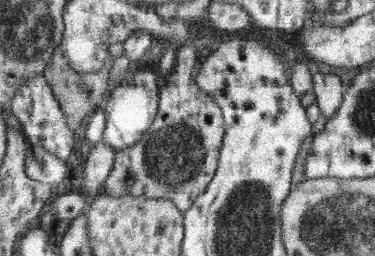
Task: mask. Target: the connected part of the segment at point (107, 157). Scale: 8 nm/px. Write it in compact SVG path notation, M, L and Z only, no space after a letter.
M104 140L95 144L94 149L85 158L84 179L80 181L82 194L93 198L95 190L106 183L116 164L116 152L117 150Z

